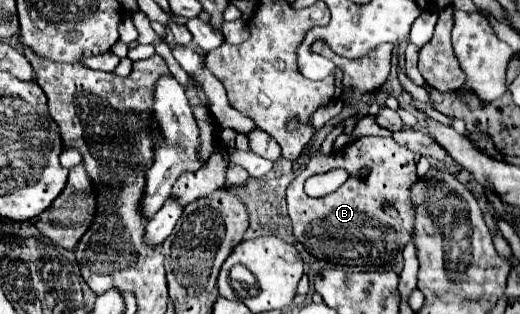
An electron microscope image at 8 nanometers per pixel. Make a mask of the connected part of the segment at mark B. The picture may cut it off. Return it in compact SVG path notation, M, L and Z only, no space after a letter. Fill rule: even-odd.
M361 137L347 143L339 153L331 153L329 157L317 151L311 155L307 167L287 187L287 207L293 221L293 233L317 259L347 267L375 265L393 269L403 261L401 251L411 239L415 227L415 207L411 201L413 183L417 183L415 155L407 147L395 143L391 137ZM329 169L345 169L349 173L349 179L335 193L319 199L309 197L303 191L305 181L311 175ZM361 169L369 169L363 179L357 177ZM383 201L395 205L399 219L385 215L381 207Z

